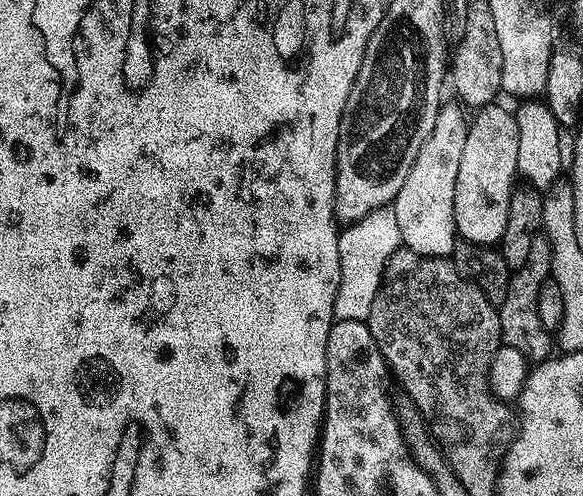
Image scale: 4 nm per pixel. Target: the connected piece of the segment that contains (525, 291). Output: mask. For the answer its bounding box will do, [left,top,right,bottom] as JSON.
[498,236,554,364]

